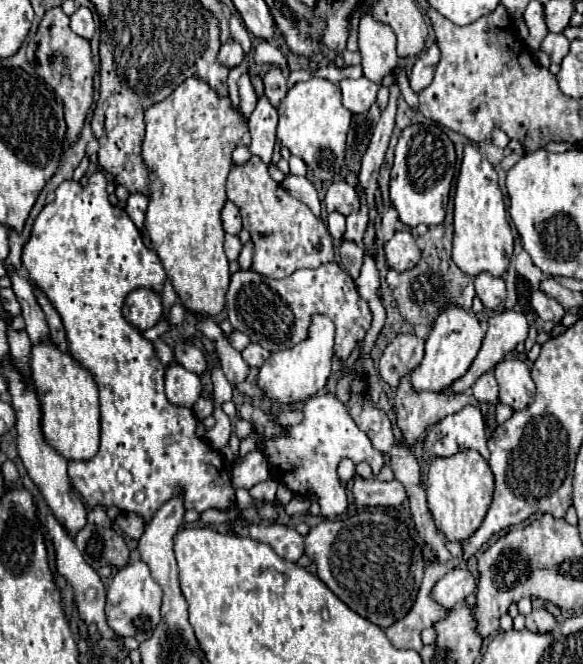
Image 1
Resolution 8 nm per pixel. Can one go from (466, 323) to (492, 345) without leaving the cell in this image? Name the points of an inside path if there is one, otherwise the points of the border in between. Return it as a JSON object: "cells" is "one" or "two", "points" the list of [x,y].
{"cells":"two","points":[[448,390],[457,379],[465,375],[471,363],[479,354],[479,349],[481,349],[483,337],[485,336],[484,327]]}

